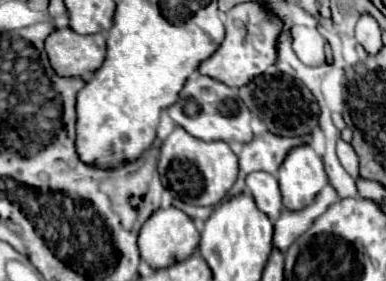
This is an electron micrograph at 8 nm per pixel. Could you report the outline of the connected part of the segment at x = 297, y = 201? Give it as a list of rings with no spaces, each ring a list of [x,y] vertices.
[[[304,143],[288,151],[278,171],[278,183],[284,205],[298,211],[314,201],[318,191],[328,183],[328,175],[324,171],[322,159],[310,145]]]

